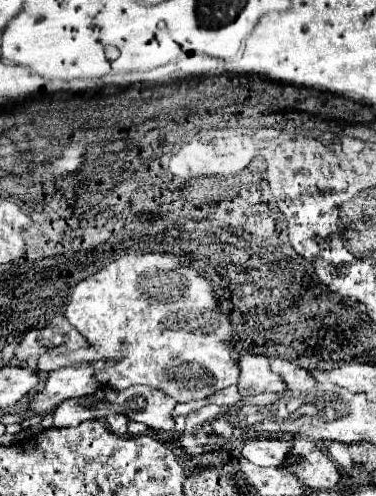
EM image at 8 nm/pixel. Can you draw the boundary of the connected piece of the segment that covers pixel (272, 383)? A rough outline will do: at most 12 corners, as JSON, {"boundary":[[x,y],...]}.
{"boundary":[[242,354],[238,392],[282,394],[286,384],[268,358]]}

